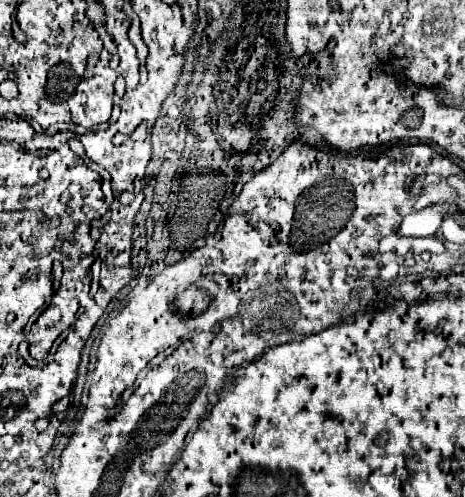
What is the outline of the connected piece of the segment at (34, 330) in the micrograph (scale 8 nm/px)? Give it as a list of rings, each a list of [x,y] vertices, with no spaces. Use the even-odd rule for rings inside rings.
[[[84,266],[74,270],[64,270],[59,289],[54,293],[50,305],[42,312],[32,325],[26,340],[29,344],[29,354],[34,358],[34,344],[44,344],[44,340],[58,338],[63,330],[70,327],[76,312],[81,307],[80,299],[90,296],[90,282],[84,280],[89,270]],[[42,338],[42,340],[40,340]]]

